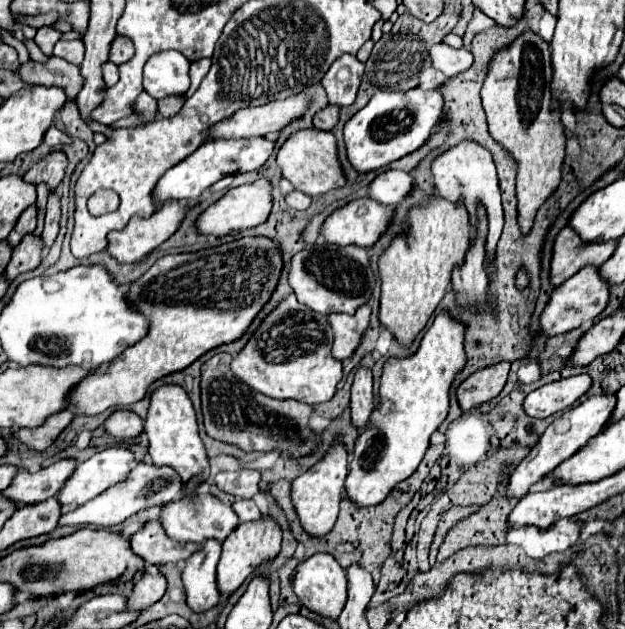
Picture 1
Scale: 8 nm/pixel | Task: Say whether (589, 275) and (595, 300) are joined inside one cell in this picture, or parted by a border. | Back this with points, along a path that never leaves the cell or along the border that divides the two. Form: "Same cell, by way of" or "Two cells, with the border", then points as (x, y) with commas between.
Same cell, by way of (593, 288)

